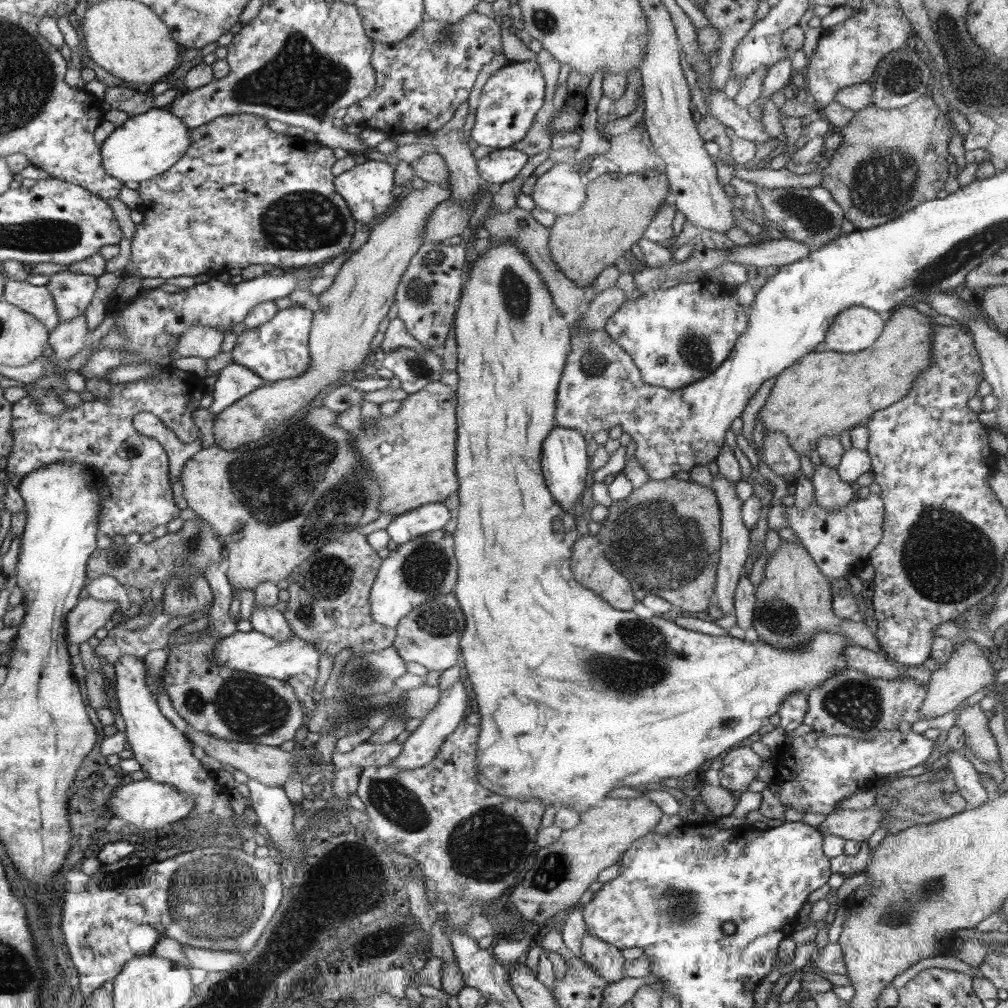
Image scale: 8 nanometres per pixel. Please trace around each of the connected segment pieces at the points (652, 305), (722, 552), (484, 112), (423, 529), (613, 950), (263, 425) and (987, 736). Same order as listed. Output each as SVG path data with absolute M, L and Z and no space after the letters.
M710 277L683 282L669 288L656 288L641 298L626 299L608 319L604 330L632 357L646 385L678 390L709 377L730 356L738 338L748 326L747 307L740 305L729 287L712 282Z
M721 474L712 476L709 485L717 496L719 509L721 510L721 545L719 548L719 563L716 573L715 598L718 608L725 614L730 615L734 608L734 592L743 574L745 562L748 560L750 548L750 528L748 528L741 517L743 502L736 496L735 483L726 480Z
M536 61L509 62L493 74L483 87L474 118L476 124L470 137L478 145L502 150L518 144L528 134L536 114L544 106L544 78Z
M444 503L420 506L394 517L387 527L387 532L394 542L401 545L420 537L421 534L444 529L453 515L454 512L450 512Z
M587 929L581 948L585 961L606 980L607 984L614 984L625 977L625 959L619 948L596 938L587 932Z
M450 180L444 181L444 185L428 183L424 189L407 188L398 206L386 218L372 225L366 244L342 263L335 283L318 295L310 334L312 365L308 372L301 377L265 384L219 412L213 427L216 445L230 451L266 437L278 425L288 423L294 414L302 414L320 396L320 392L334 388L336 380L344 378L346 372L354 372L354 368L364 364L372 340L375 340L374 334L381 328L380 322L385 320L384 316L394 302L396 286L410 259L424 244L426 218L438 204L451 196Z
M967 704L960 714L957 714L954 726L959 727L966 738L966 747L986 764L1000 766L997 742L989 730L992 714L982 712L977 704Z

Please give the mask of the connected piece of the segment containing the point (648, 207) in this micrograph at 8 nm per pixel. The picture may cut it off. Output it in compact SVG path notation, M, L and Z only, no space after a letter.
M657 168L644 170L642 173L621 175L619 173L602 174L594 181L586 181L586 202L574 214L557 216L555 223L549 228L550 255L552 260L574 284L585 288L604 268L614 265L624 257L624 253L632 249L644 234L648 225L656 216L660 205L671 199L671 189L668 178Z

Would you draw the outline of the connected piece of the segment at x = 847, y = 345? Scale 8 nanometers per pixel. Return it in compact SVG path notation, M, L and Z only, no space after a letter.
M851 306L831 320L824 344L828 351L857 353L870 348L882 334L886 316L865 306Z

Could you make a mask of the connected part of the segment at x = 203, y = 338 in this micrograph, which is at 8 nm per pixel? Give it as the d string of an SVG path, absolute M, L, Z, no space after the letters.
M191 326L178 339L173 348L174 356L199 356L200 358L217 357L225 333L209 326Z

